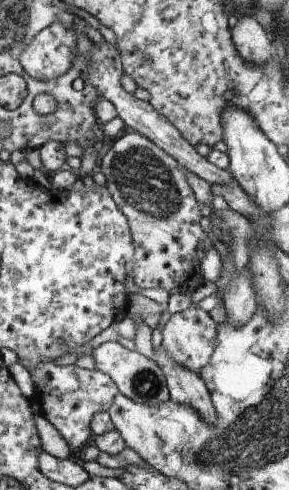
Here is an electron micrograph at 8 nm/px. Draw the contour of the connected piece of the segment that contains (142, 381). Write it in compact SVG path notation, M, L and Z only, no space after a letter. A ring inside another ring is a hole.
M106 342L94 348L91 354L96 369L107 373L119 388L119 393L132 401L149 406L160 406L170 401L170 388L167 386L166 373L155 361L137 351L128 350L118 342Z

